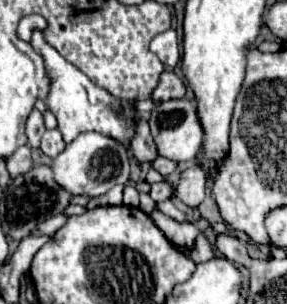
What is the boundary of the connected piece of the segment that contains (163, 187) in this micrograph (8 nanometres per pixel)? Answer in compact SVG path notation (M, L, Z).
M157 182L157 184L153 184L149 194L155 202L161 202L161 200L169 200L173 196L173 188L169 182Z

